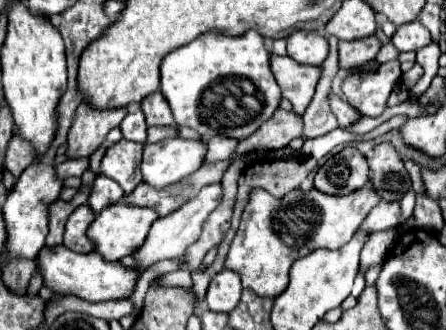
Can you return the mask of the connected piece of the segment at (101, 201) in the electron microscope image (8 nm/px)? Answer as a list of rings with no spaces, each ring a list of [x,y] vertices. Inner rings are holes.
[[[99,174],[95,178],[95,184],[93,184],[93,190],[91,190],[91,196],[89,196],[89,206],[99,214],[103,208],[117,204],[121,198],[123,198],[121,186],[115,180]]]

